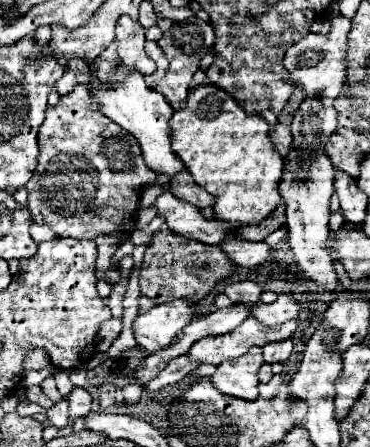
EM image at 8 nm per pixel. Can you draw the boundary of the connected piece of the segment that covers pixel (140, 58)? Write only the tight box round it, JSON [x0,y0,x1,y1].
[95,17,155,85]

